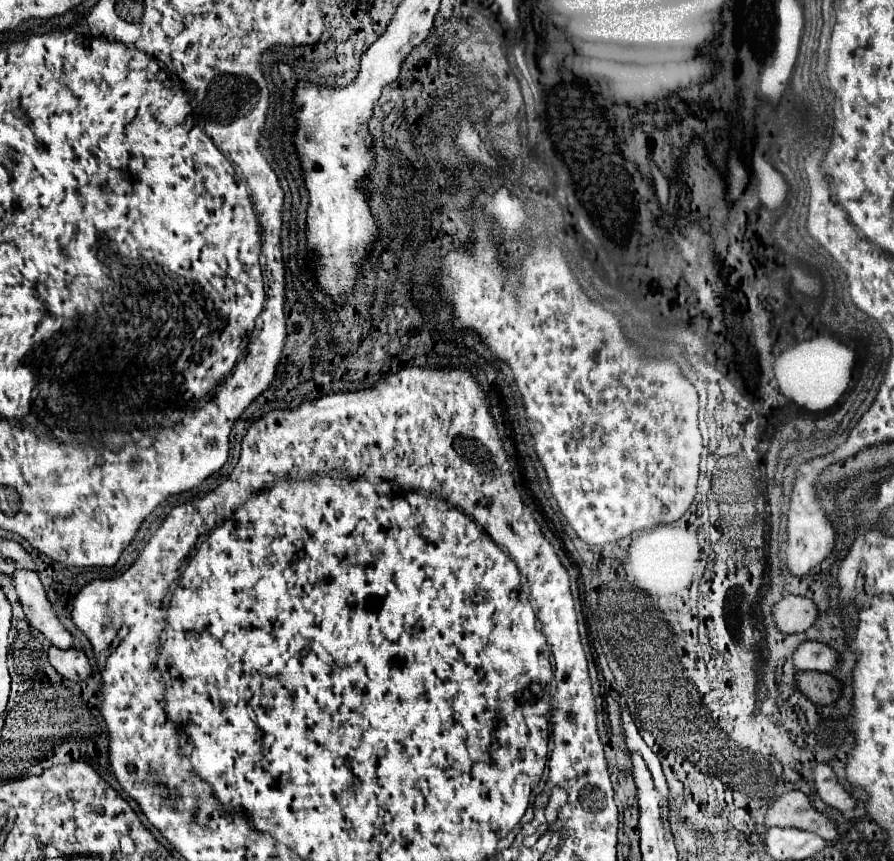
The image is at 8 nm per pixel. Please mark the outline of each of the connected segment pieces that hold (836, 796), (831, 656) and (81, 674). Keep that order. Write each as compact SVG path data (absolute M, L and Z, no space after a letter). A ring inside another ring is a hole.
M820 763L814 767L814 785L824 803L838 811L850 811L856 807L856 799L838 783L838 777L828 763Z
M806 641L802 643L794 653L794 665L800 671L826 671L832 673L838 667L840 655L832 647L818 643L818 641Z
M50 647L48 659L50 659L52 667L60 675L66 675L66 679L70 679L70 681L84 681L84 679L92 677L92 667L88 663L88 657L80 649L62 651L62 649Z

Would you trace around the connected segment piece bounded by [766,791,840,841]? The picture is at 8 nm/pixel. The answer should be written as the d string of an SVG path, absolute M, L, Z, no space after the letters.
M788 791L780 795L776 801L772 801L766 825L770 827L796 827L804 831L812 831L826 841L838 841L838 829L836 821L824 813L820 813L816 807L812 807L810 799L802 791Z

